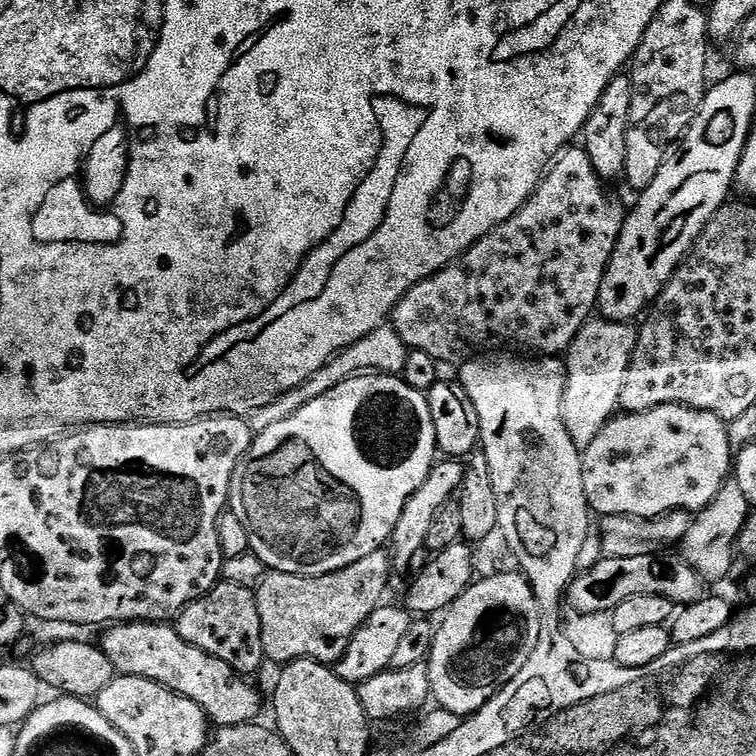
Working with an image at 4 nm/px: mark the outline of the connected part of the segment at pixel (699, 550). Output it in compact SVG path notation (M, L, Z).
M730 480L724 484L714 502L693 517L692 526L680 546L682 558L705 581L712 583L724 579L732 568L735 546L749 515L750 509L742 490Z

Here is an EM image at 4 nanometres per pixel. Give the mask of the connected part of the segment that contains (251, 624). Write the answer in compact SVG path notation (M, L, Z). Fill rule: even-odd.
M221 582L200 600L186 606L175 621L176 633L190 646L198 646L214 658L222 658L245 678L266 664L262 646L262 622L258 618L255 591L229 582Z

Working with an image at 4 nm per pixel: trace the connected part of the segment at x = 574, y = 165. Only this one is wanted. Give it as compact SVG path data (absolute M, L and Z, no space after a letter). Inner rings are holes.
M569 146L563 149L555 163L544 173L544 178L536 187L532 197L511 218L506 222L502 222L490 234L483 236L473 248L467 248L457 260L447 264L441 272L436 272L430 278L415 284L398 301L390 317L391 327L395 328L398 335L401 336L402 342L411 351L430 354L430 358L439 360L441 365L444 366L454 363L455 360L460 360L459 362L471 361L473 357L480 354L484 347L500 348L503 344L509 344L512 348L529 348L532 352L540 351L536 353L544 358L556 358L567 353L575 340L575 336L579 334L584 324L588 323L590 317L597 311L600 287L604 281L610 258L616 249L616 243L620 241L620 231L624 229L626 208L623 208L618 201L611 200L604 193L604 188L606 188L605 181L601 180L600 175L594 170L594 166L583 147Z

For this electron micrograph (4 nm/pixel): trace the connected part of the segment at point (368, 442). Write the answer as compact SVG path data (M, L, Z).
M359 374L334 386L329 393L322 394L306 406L299 408L290 418L277 422L266 430L255 433L248 452L240 459L240 465L234 470L232 485L228 491L230 511L238 516L239 522L246 530L249 538L251 555L263 562L265 569L299 576L325 576L331 572L342 570L362 558L366 554L381 551L391 541L392 531L396 528L398 518L406 506L408 499L416 493L418 486L426 482L433 464L437 463L438 449L434 434L434 418L430 418L430 406L425 393L414 390L399 375Z

